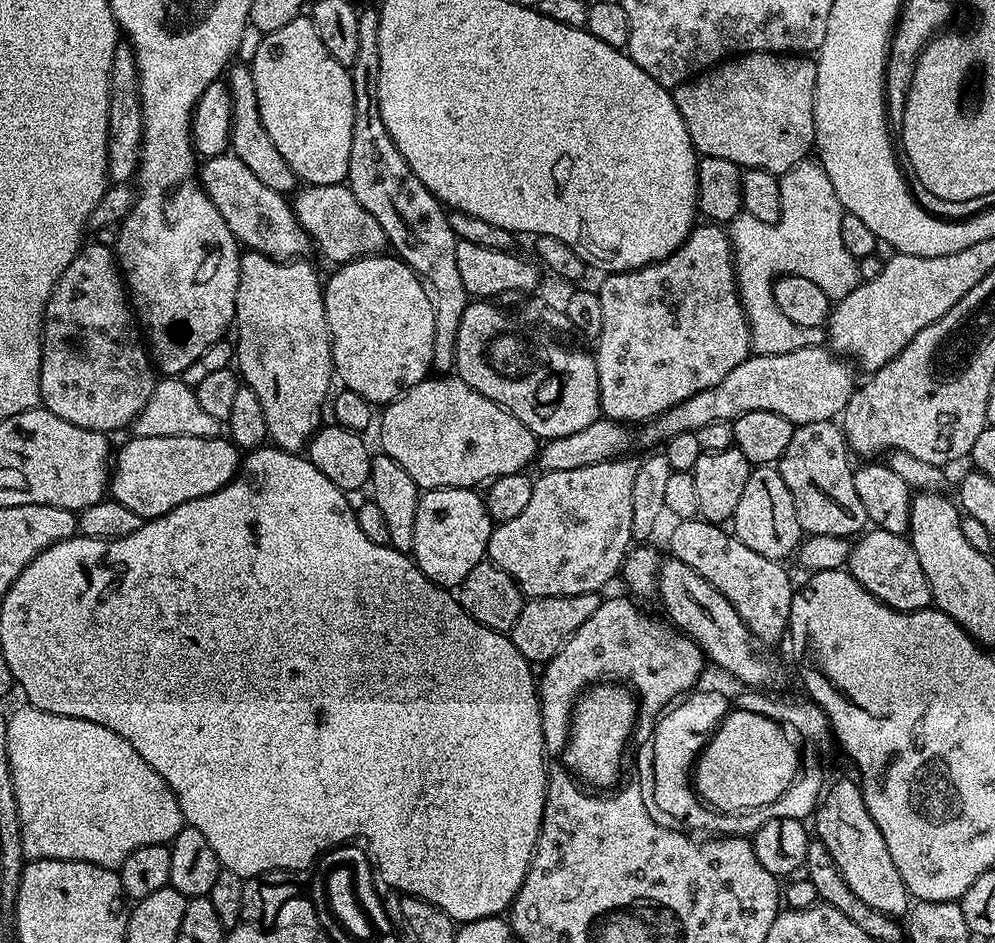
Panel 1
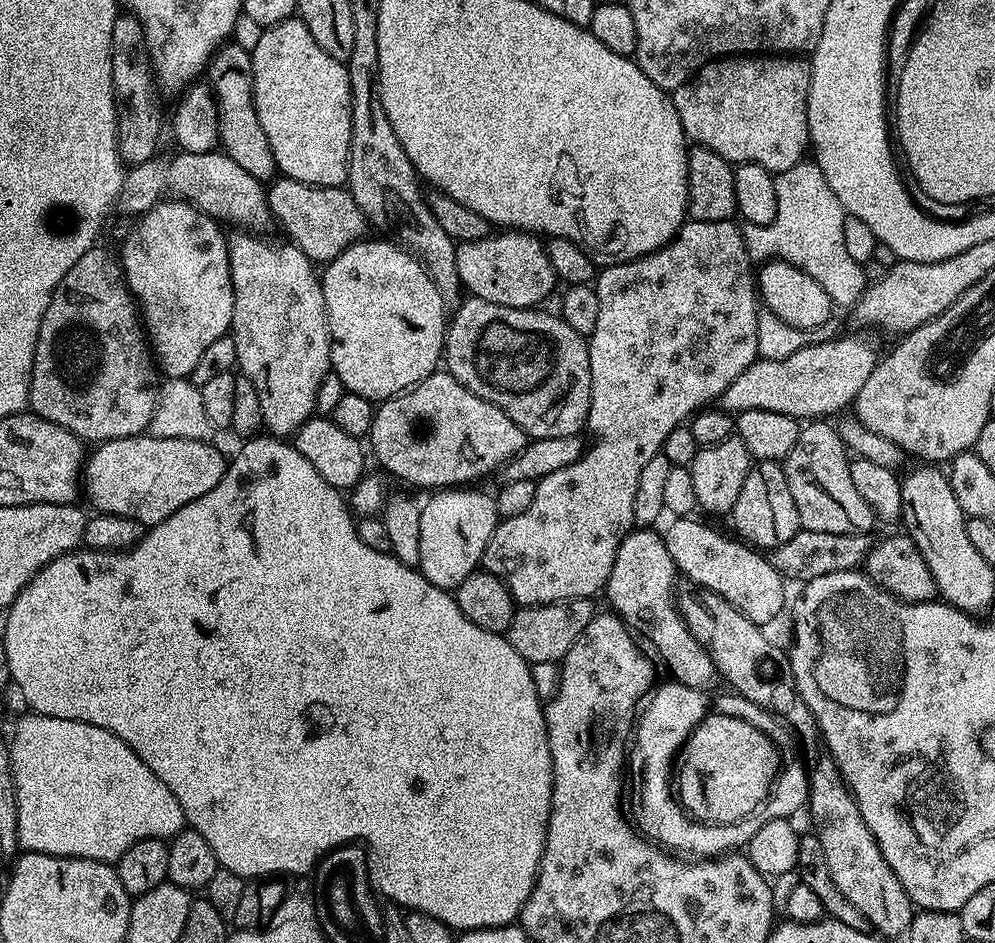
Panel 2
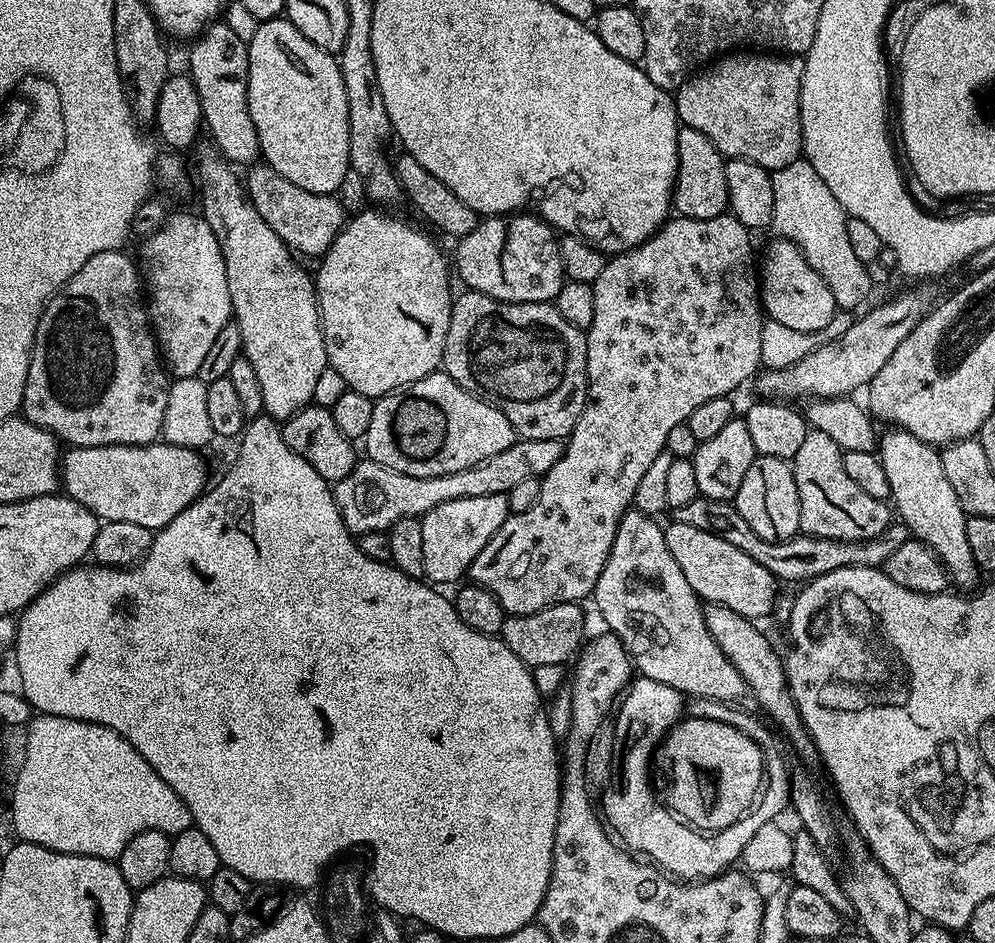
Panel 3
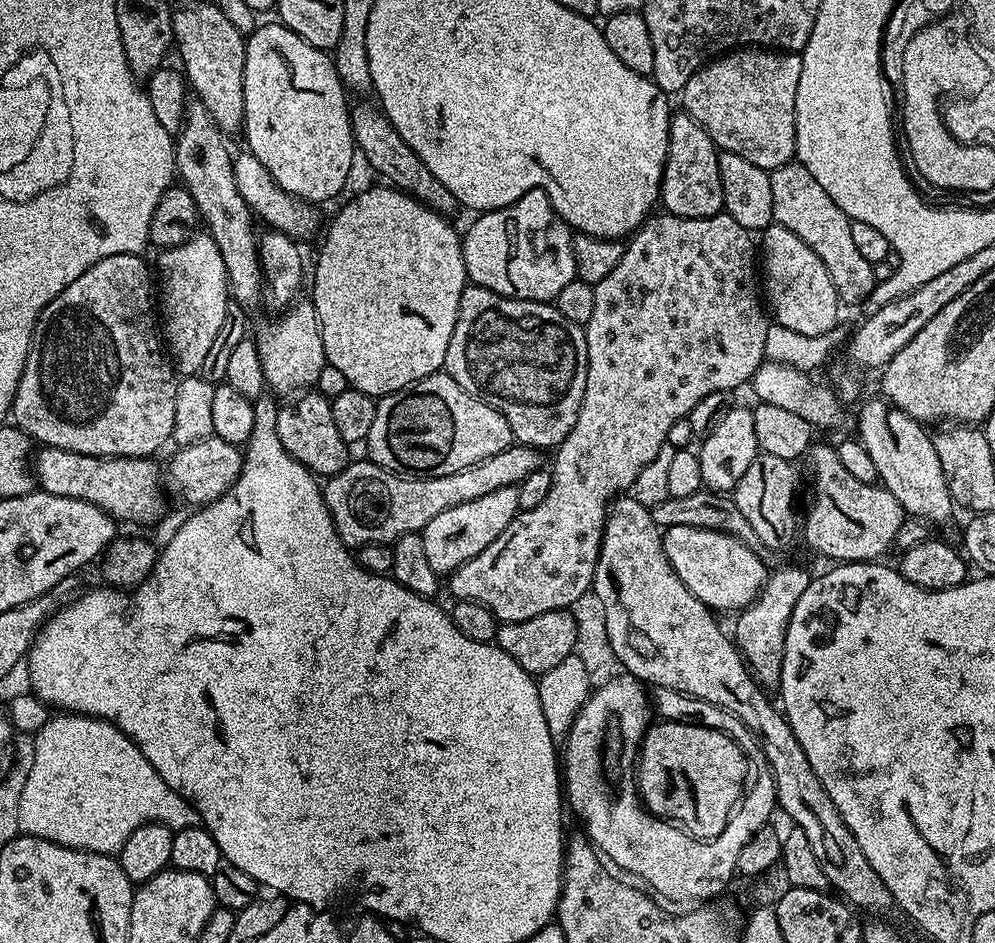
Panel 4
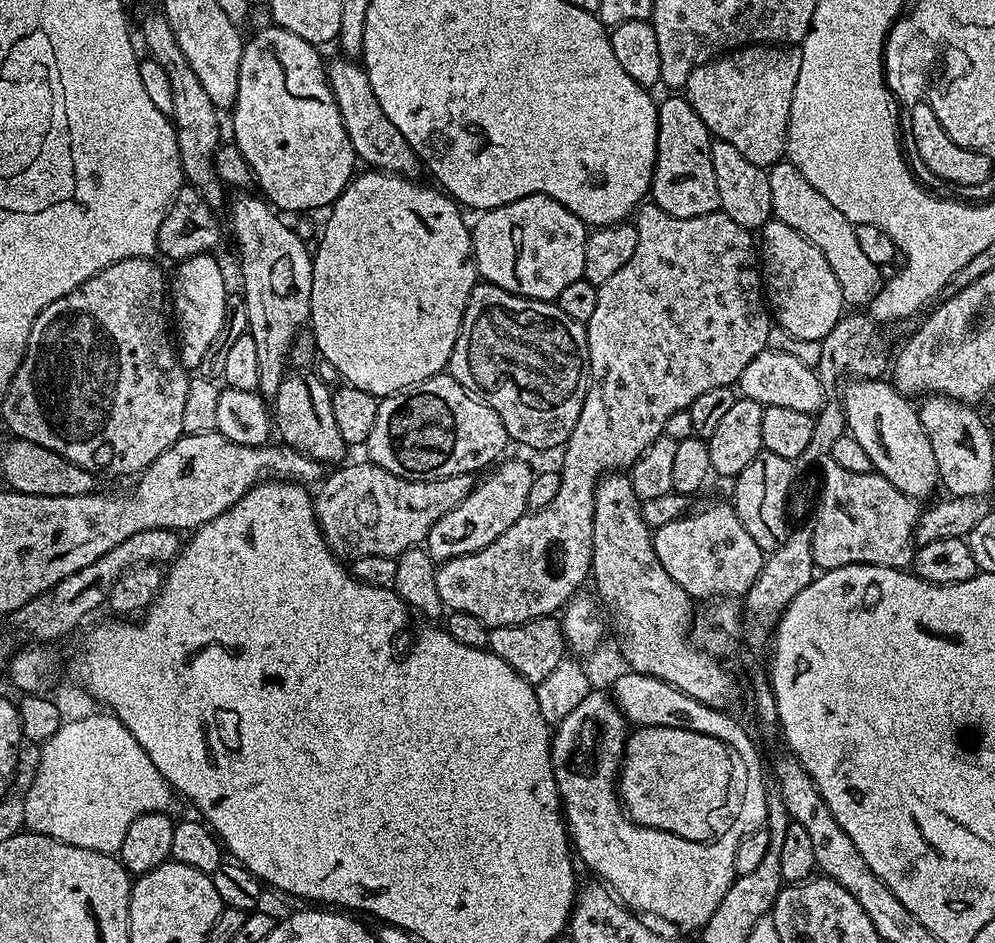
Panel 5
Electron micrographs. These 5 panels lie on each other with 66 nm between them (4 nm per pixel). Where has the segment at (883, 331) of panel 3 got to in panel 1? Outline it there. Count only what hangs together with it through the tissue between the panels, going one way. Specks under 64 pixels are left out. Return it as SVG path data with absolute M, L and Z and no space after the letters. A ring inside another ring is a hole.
M827 347L790 350L790 354L773 356L749 355L718 386L686 398L678 406L666 410L654 420L643 425L644 440L648 444L659 445L674 434L696 433L709 422L734 421L750 410L770 410L770 414L782 414L793 426L806 422L826 422L836 420L847 406L854 391L852 384L853 365Z

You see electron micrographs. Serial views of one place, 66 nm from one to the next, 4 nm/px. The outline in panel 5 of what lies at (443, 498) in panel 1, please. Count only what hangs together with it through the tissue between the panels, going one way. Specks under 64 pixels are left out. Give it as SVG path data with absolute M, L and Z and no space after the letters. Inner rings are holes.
M507 460L497 463L483 477L485 480L481 479L471 494L461 504L454 506L454 510L450 510L450 514L434 522L426 541L428 553L433 560L443 562L450 558L474 554L490 546L490 542L494 542L498 534L506 534L506 530L510 530L510 526L514 526L514 522L518 522L518 518L522 518L528 511L534 468L524 460Z

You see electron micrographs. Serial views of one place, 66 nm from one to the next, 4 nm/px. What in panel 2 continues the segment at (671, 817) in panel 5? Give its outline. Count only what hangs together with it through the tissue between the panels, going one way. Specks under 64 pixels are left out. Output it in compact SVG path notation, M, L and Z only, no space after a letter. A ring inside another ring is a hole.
M713 711L697 725L681 748L678 757L678 775L674 784L678 789L678 799L685 812L697 822L706 824L730 824L749 816L768 799L768 793L776 782L776 773L782 767L782 759L772 745L769 733L763 728L755 728L742 718L730 718L726 714Z

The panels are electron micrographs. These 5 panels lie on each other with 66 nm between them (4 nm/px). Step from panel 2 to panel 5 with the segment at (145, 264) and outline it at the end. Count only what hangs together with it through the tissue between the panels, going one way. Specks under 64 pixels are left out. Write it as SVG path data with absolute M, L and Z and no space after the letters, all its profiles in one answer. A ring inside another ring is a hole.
M209 254L181 260L175 265L176 273L170 276L170 308L174 313L178 355L189 370L199 369L202 358L206 358L206 350L210 350L214 338L218 338L224 319L228 317L230 289L224 285L224 272L216 258Z

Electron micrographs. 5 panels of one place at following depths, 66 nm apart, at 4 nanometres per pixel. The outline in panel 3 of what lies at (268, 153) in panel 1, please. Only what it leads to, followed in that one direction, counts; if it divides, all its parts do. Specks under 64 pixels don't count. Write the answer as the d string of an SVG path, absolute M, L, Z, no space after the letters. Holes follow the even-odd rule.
M213 22L191 41L192 49L188 52L187 75L192 77L202 102L204 128L212 135L211 143L217 152L233 166L252 166L261 159L258 130L254 130L254 118L250 118L248 109L248 46L230 30L224 22Z

